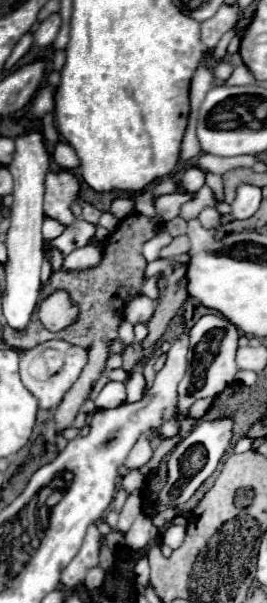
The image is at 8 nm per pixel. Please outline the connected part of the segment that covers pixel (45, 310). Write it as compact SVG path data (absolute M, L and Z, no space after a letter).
M58 290L50 295L38 306L38 318L48 331L62 331L78 319L80 311L72 303L70 295L63 290Z

